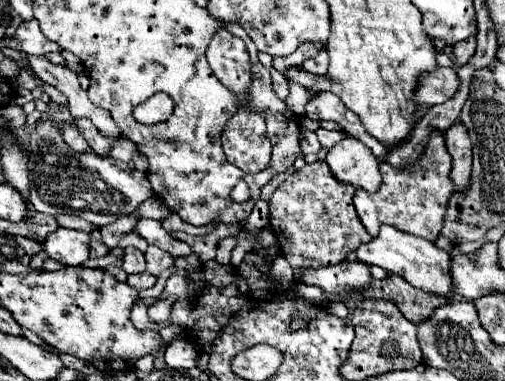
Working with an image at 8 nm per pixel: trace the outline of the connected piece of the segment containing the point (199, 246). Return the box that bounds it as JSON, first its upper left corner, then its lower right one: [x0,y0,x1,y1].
[171,223,241,265]

